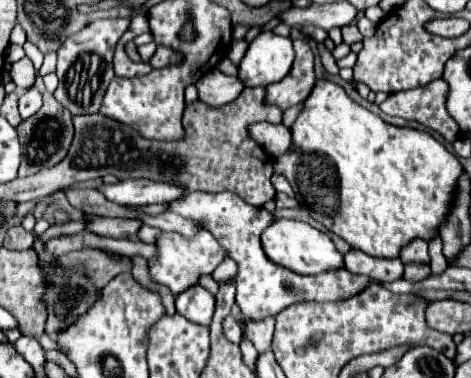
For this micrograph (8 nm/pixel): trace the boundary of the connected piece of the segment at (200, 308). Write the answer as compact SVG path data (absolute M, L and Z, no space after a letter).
M197 285L181 293L175 299L175 305L177 305L177 313L189 319L191 323L209 325L215 311L215 297L209 291L205 291L201 285Z

